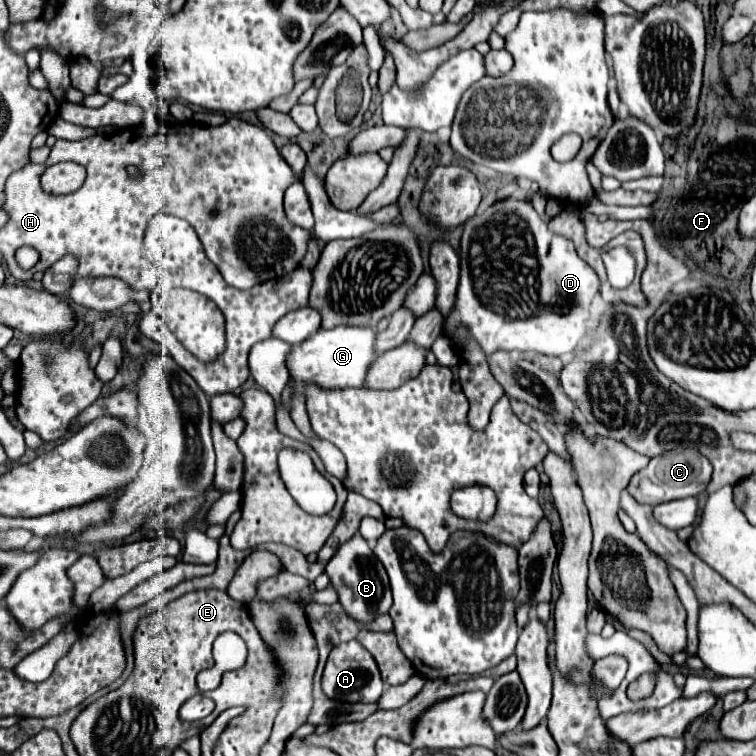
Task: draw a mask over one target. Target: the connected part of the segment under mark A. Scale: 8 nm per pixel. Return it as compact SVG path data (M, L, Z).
M357 640L339 644L331 650L323 678L321 678L321 686L327 698L337 702L351 702L351 704L357 704L357 702L371 704L371 702L377 702L379 696L383 694L383 680L379 676L377 662Z

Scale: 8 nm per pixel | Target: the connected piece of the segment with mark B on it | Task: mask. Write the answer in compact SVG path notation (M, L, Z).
M353 536L345 544L339 546L335 556L327 562L325 574L331 580L331 586L335 588L339 596L339 604L343 606L345 614L351 616L357 622L369 624L377 618L377 614L387 614L391 608L391 588L389 578L379 562L379 558L373 554L369 544L363 540L363 536Z

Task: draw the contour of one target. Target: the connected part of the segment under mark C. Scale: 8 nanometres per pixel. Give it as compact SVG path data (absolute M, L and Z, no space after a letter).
M683 448L677 452L675 450L663 452L655 458L651 458L651 462L631 478L627 492L639 504L657 506L661 502L669 502L669 500L677 500L677 498L699 496L705 490L709 480L711 480L711 464L707 462L707 458L703 458L703 454L699 454L699 450L695 450L695 448Z

